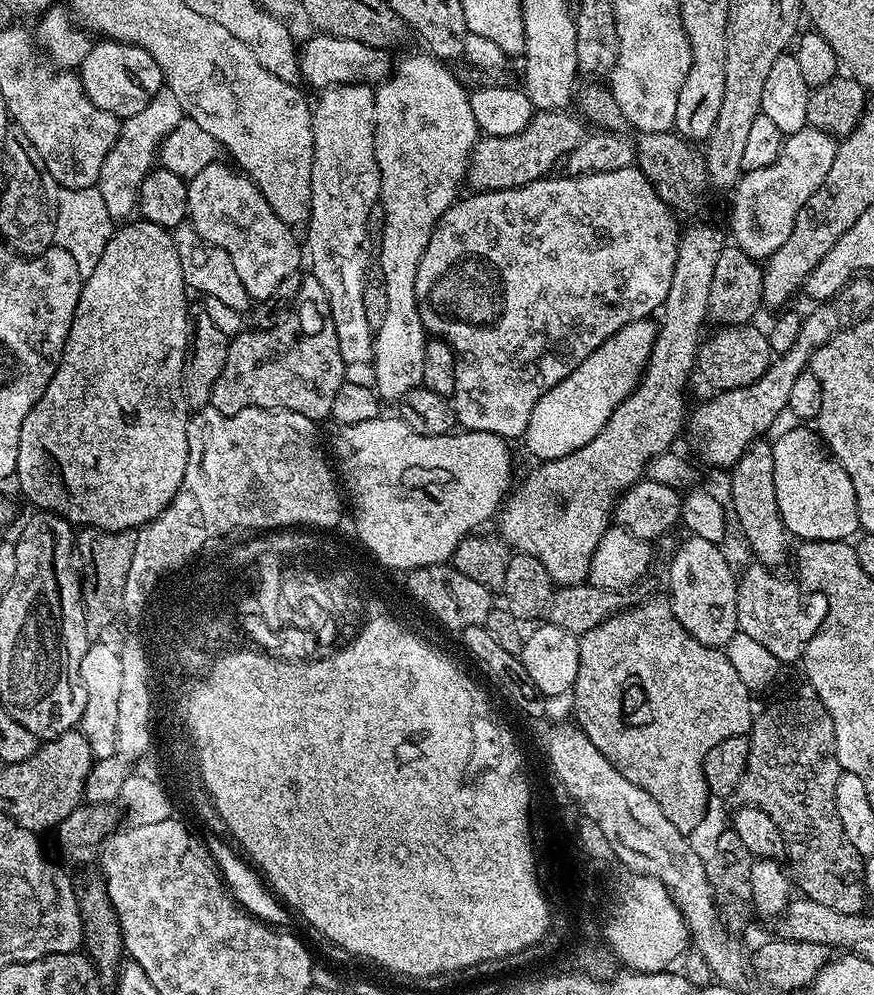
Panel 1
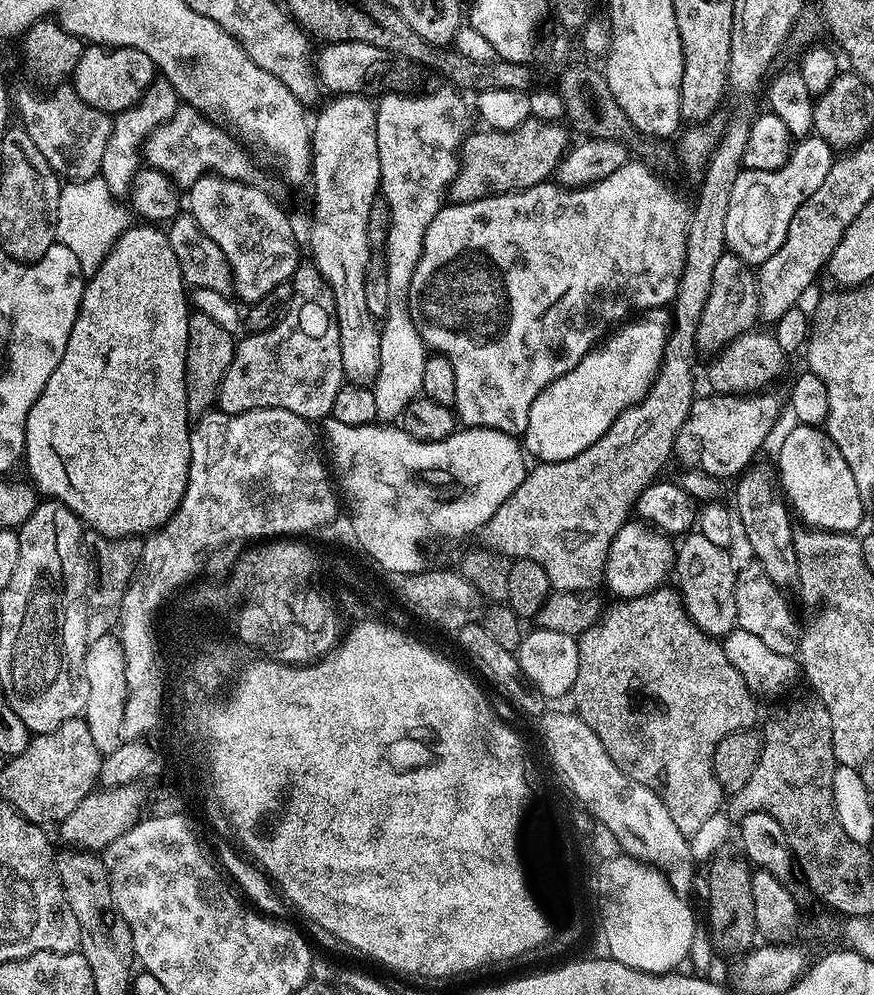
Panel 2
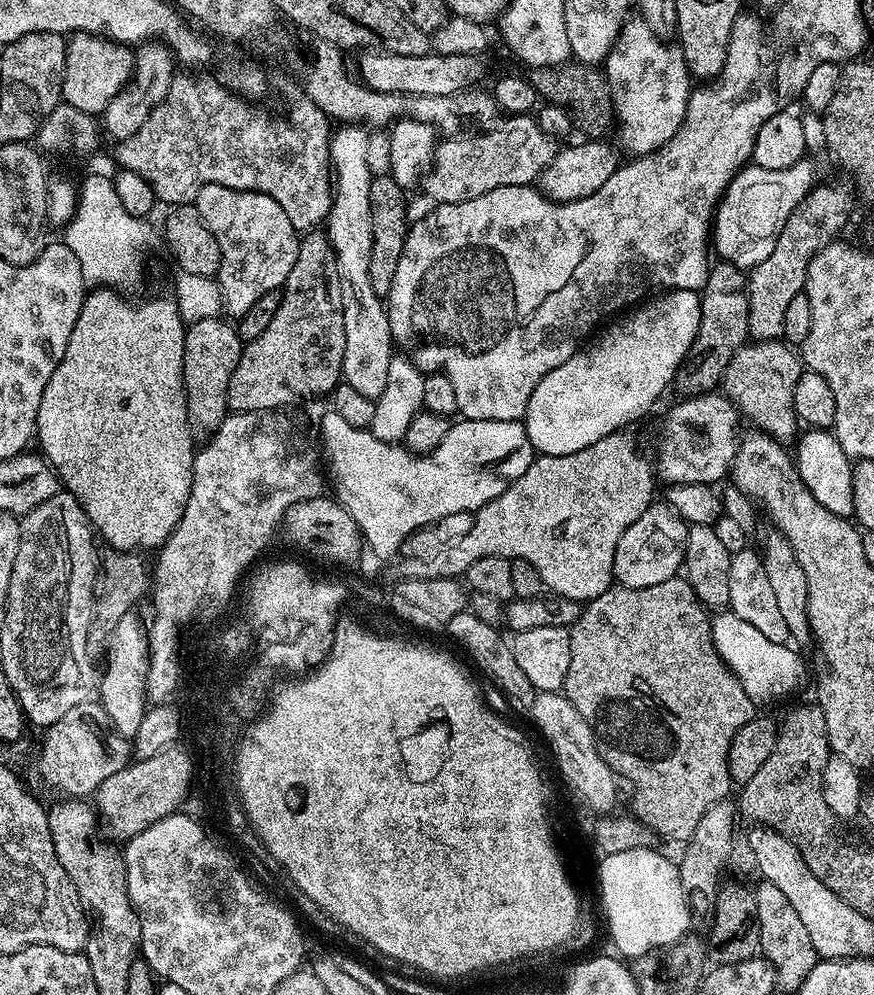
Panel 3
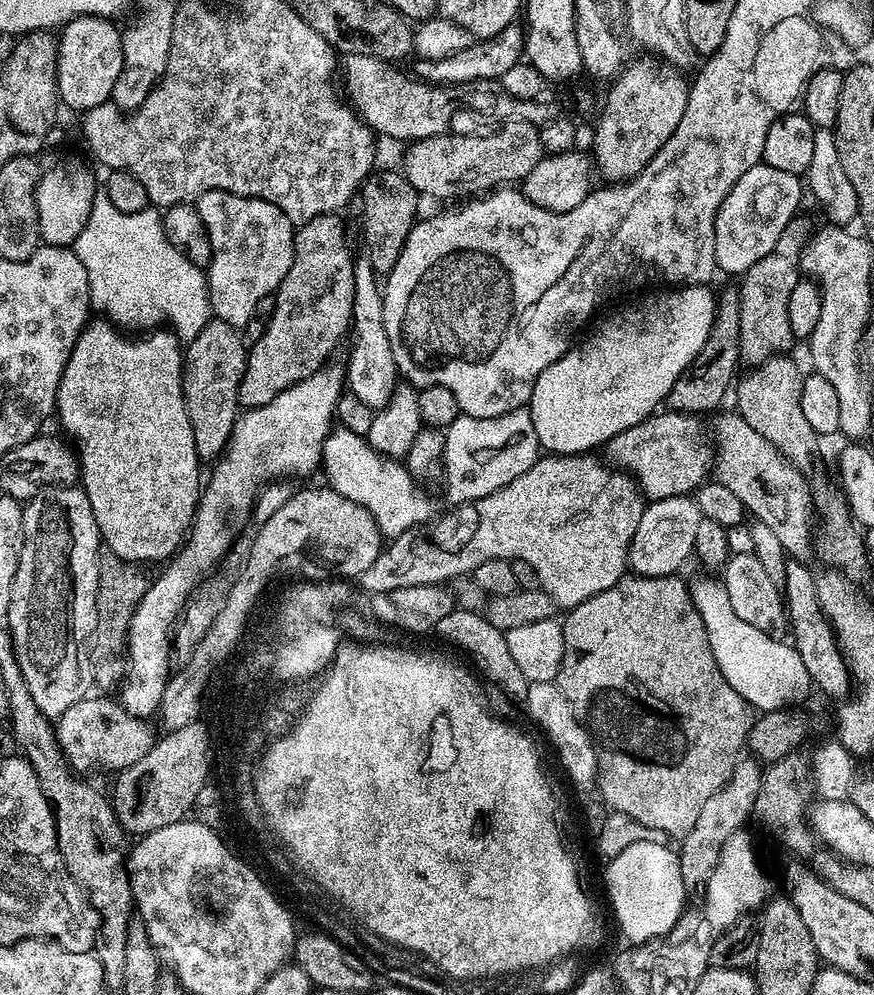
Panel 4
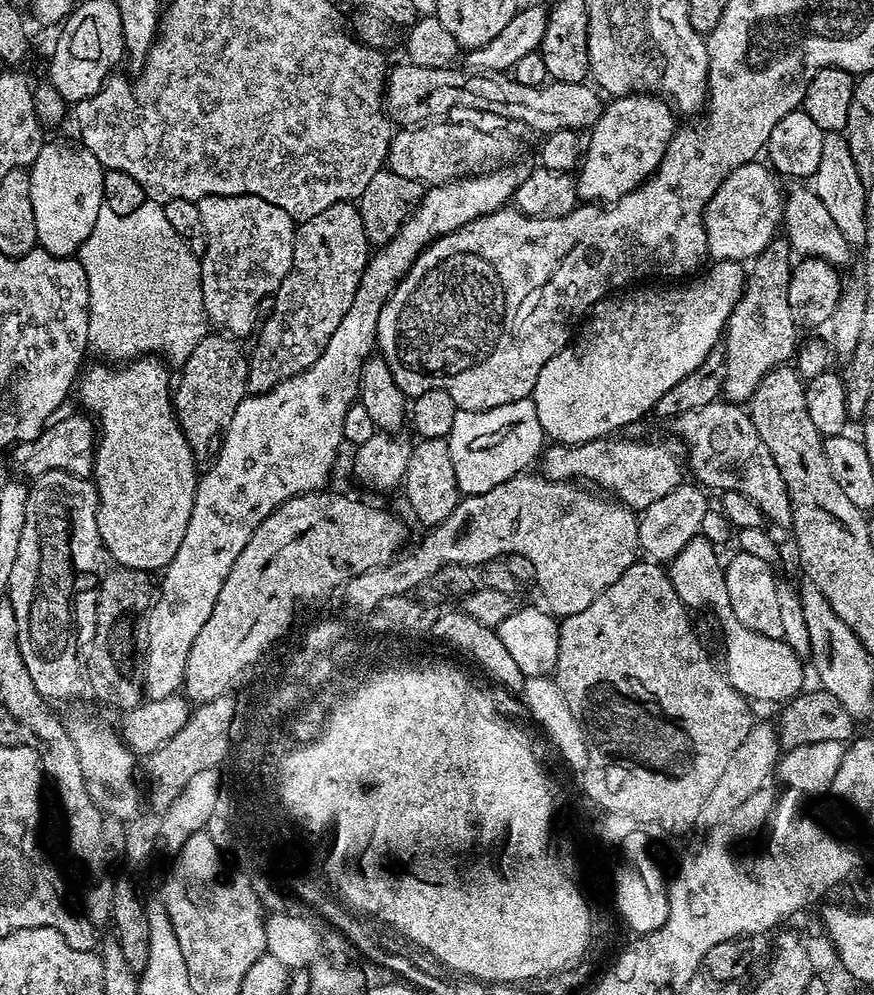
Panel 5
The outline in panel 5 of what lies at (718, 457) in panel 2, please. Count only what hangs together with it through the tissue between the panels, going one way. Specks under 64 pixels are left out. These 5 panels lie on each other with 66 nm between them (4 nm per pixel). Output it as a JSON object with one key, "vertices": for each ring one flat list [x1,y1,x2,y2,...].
{"vertices":[[620,438,591,440,585,444,553,443,542,452,543,475,550,480,595,486,633,510,648,508,658,502,658,498,666,498,666,494,680,487,680,475,685,475,686,468,681,457,680,460,676,457,674,449,663,448,660,444,635,444,632,440,616,439]]}

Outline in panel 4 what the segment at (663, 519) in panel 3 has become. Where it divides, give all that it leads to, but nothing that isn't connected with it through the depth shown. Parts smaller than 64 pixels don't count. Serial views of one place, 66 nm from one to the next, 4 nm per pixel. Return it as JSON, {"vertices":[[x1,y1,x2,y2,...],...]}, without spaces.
{"vertices":[[691,495,675,496,651,501,642,514,642,522,638,522,638,530,634,530,632,548,628,551,628,568,637,576,674,576,693,555,698,536,698,522,701,520,700,508]]}

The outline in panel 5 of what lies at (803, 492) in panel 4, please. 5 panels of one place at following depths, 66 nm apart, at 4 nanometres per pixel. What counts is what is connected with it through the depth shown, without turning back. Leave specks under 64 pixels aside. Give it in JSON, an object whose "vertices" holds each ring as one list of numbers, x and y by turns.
{"vertices":[[718,399,702,410,679,417,680,432,688,447,686,468,693,472,695,483,705,489,717,488,717,493,737,492,749,496,769,521,784,526,792,523,792,502,786,482,770,454,766,442,758,434,751,415,741,405]]}

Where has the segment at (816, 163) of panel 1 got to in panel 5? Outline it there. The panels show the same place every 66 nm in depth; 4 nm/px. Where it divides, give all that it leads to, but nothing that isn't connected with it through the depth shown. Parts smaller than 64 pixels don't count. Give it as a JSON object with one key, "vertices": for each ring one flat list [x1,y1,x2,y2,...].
{"vertices":[[753,162,738,166,738,170,728,175,722,186,718,186,714,198,710,198,704,207,708,256,713,261,751,261,762,250,766,250,771,240,777,239,778,229,784,219,785,193,780,192,781,181,774,175,773,169,761,164]]}

